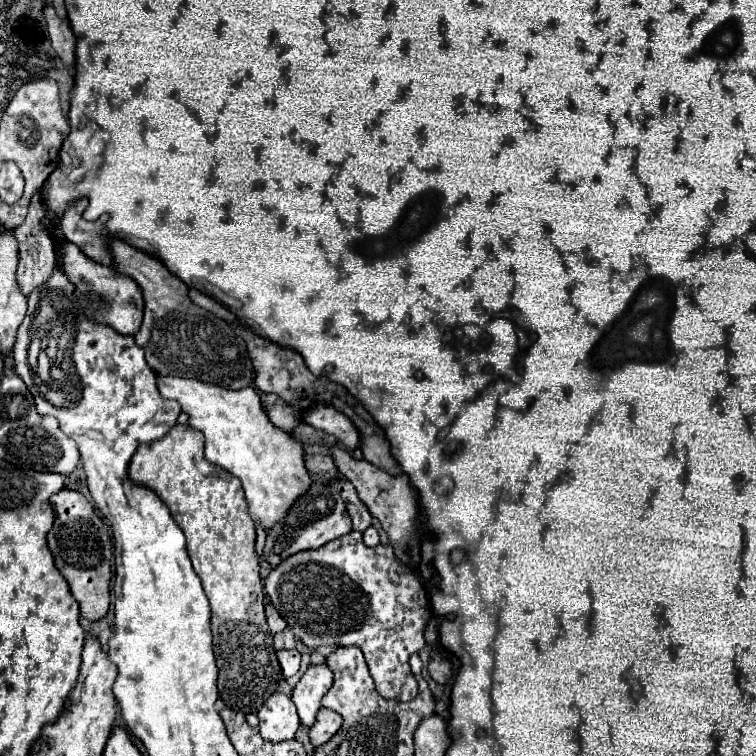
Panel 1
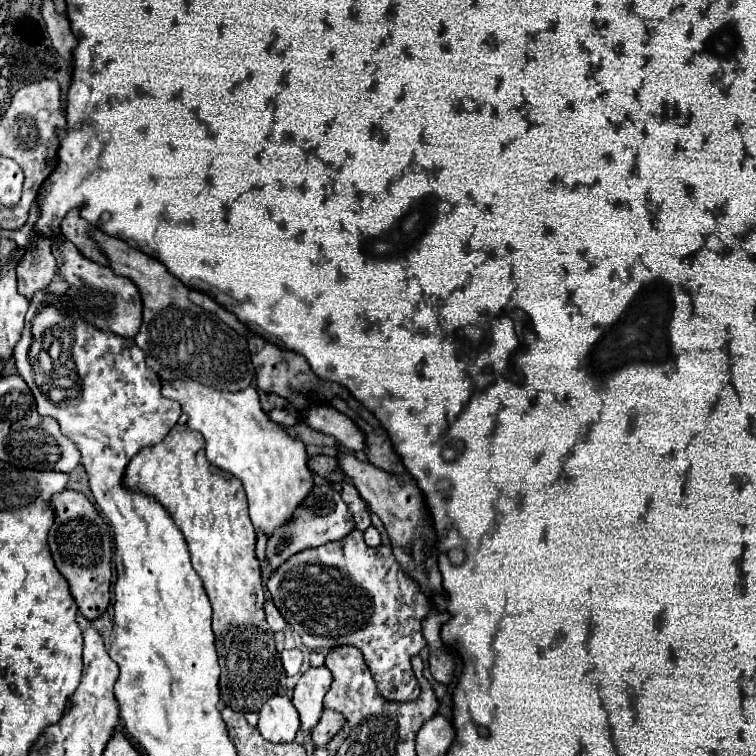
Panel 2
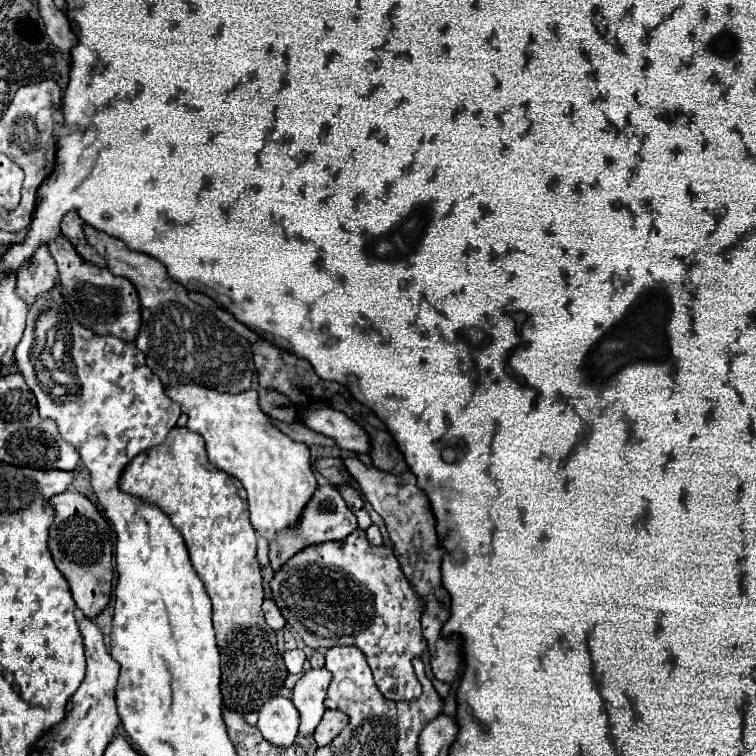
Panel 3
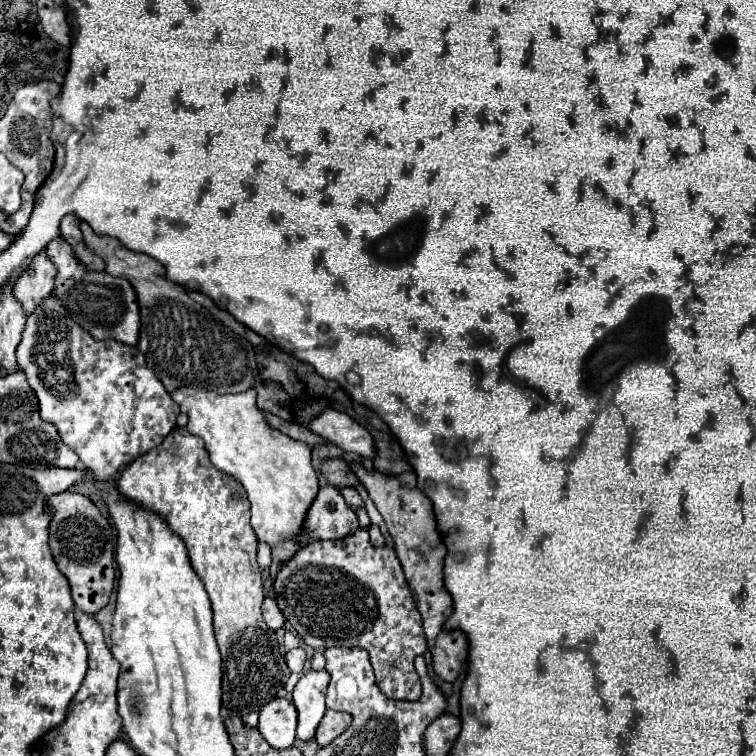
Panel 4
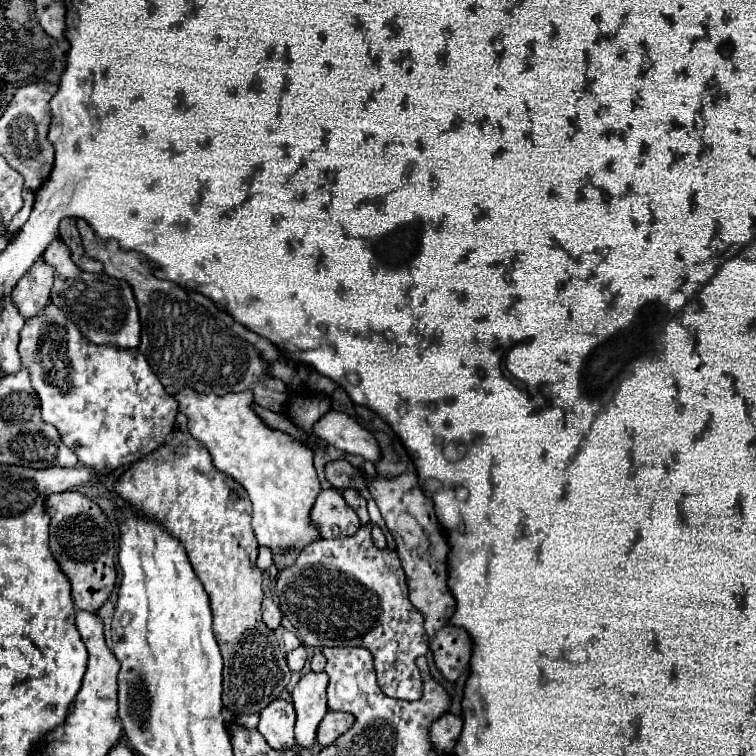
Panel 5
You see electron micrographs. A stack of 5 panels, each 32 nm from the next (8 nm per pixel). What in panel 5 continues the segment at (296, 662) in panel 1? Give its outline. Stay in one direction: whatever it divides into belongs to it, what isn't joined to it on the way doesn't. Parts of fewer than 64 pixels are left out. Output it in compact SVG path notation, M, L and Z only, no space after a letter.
M298 646L296 650L288 652L286 660L288 660L288 668L290 668L292 672L300 672L300 670L304 668L304 662L306 662L306 650L304 650L302 646Z

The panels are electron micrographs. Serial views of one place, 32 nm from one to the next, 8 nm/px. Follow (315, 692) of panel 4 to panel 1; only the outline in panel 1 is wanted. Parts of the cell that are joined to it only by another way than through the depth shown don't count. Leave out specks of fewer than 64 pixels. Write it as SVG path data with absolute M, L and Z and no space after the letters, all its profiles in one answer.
M310 664L310 668L300 676L292 702L298 708L298 716L304 726L312 726L316 720L316 712L320 710L322 696L332 686L332 672L326 664Z

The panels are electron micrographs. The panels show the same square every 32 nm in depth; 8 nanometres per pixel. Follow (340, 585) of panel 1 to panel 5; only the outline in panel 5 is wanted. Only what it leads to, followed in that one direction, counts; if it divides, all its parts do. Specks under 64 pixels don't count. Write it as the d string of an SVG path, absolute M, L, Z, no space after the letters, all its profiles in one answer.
M366 524L356 532L356 536L316 540L308 548L304 548L292 568L278 572L276 592L280 610L296 628L306 646L362 646L372 652L378 686L386 696L400 700L418 700L422 696L422 680L416 668L416 658L428 652L428 636L422 626L424 620L408 600L408 584L398 554L390 548L376 548L370 538L370 528L372 524Z

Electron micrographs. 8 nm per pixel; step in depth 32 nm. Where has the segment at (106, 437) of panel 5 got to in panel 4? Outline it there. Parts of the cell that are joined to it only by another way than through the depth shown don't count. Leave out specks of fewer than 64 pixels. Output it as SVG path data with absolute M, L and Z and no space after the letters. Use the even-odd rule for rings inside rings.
M52 294L28 316L16 358L38 398L42 420L56 424L64 444L80 456L96 482L114 478L120 468L162 444L176 426L180 408L146 366L144 354L118 340L92 340ZM44 318L52 320L52 328L40 332Z

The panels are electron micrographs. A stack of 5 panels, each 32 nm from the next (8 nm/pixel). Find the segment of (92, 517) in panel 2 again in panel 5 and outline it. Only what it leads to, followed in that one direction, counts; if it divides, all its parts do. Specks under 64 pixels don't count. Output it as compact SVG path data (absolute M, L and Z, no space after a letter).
M80 492L52 494L46 500L46 508L52 516L50 550L72 584L74 604L80 610L96 612L110 598L116 582L114 530L102 510Z

